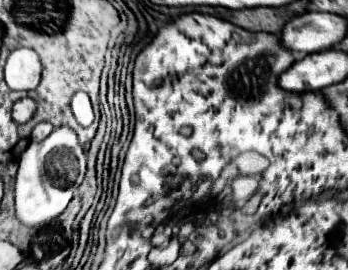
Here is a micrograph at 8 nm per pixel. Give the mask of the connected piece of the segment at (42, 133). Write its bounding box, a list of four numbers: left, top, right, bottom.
[31,123,53,141]

